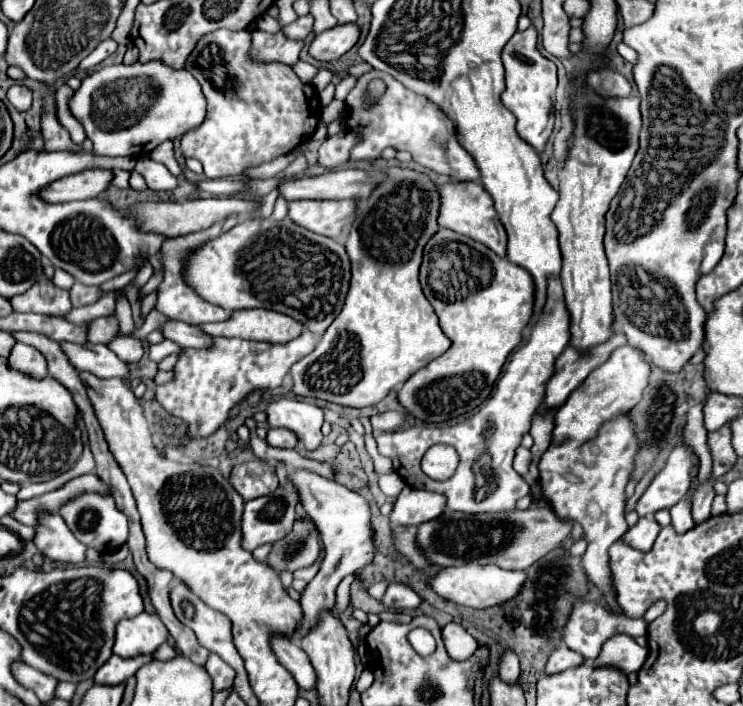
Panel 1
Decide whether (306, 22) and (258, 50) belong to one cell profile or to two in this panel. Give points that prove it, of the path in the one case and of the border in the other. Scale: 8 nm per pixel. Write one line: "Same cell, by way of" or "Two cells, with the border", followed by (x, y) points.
Two cells, with the border (282, 30), (285, 32), (285, 35), (287, 35), (287, 37), (290, 37), (291, 39), (304, 40)

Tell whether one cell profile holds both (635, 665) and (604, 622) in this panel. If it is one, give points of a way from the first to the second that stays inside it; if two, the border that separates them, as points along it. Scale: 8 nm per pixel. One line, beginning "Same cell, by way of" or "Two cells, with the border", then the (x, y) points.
Two cells, with the border (591, 663), (599, 656), (601, 647), (611, 635), (625, 633), (635, 639)

